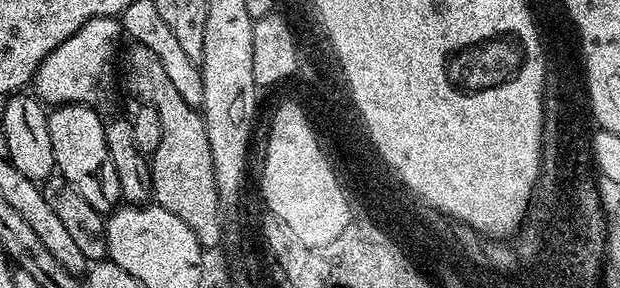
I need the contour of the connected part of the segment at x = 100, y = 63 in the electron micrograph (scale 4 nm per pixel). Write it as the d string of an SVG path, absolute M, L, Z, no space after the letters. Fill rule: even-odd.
M97 16L88 20L80 30L76 30L67 40L60 42L42 60L42 65L34 73L33 91L37 99L50 106L63 104L89 104L102 106L110 96L110 87L116 76L116 56L120 24L113 16Z

